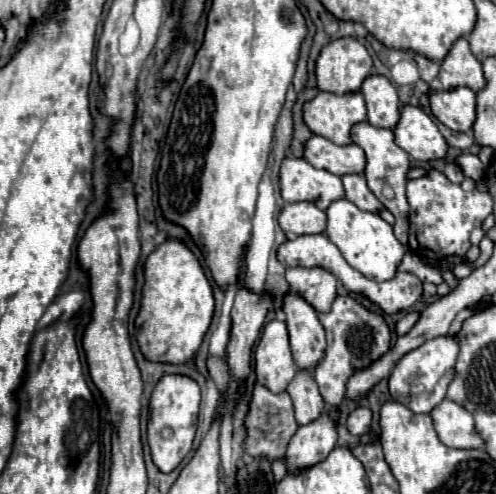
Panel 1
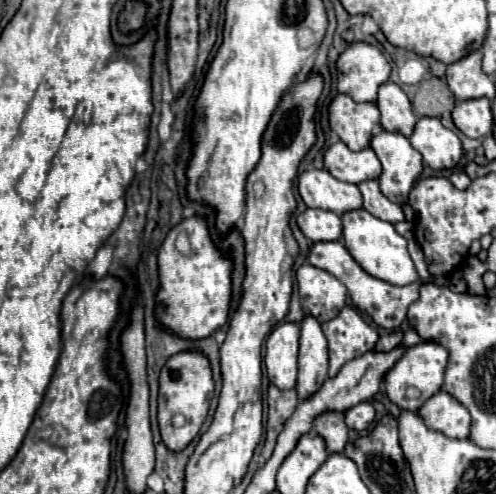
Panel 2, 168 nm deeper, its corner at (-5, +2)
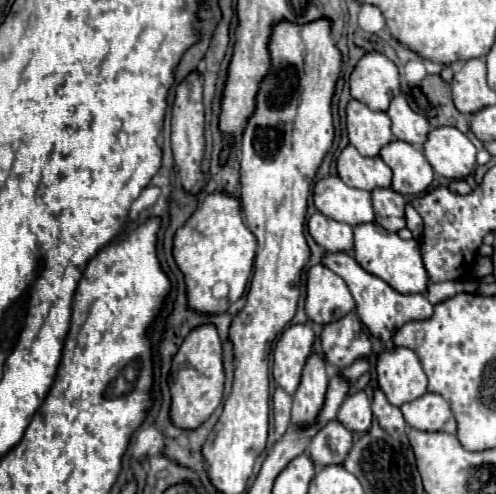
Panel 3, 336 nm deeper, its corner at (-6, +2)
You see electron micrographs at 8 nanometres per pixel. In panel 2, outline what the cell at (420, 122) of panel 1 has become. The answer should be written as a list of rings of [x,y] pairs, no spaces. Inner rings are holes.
[[[420,117],[408,139],[432,169],[452,169],[462,157],[458,135],[446,129],[436,117]]]

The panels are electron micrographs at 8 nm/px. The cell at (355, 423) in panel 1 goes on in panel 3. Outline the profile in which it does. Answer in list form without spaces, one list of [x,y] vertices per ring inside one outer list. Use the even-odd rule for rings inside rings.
[[[365,391],[347,397],[337,413],[337,421],[349,431],[367,431],[371,427],[371,419],[371,401]]]

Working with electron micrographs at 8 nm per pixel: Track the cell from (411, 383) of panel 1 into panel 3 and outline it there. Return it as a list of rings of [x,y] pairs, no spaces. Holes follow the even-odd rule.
[[[393,347],[377,357],[377,383],[395,407],[427,393],[427,375],[419,357],[405,347]]]

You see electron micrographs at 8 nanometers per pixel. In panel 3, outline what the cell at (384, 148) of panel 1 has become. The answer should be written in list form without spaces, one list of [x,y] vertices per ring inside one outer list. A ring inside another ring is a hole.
[[[391,141],[381,149],[381,159],[393,171],[391,189],[401,195],[423,193],[433,183],[433,167],[423,151],[405,141]]]

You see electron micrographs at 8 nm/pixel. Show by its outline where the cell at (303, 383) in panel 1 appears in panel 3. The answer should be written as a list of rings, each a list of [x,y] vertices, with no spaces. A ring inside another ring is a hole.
[[[337,421],[327,423],[309,443],[309,455],[315,467],[343,465],[349,449],[353,445],[351,433]]]

